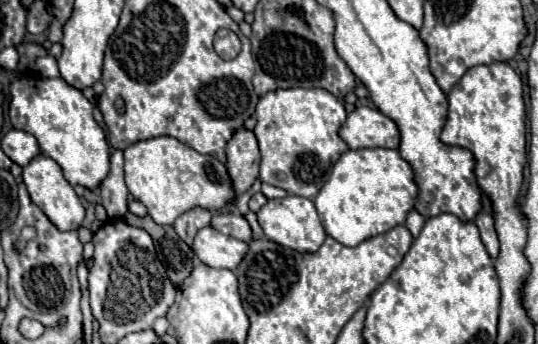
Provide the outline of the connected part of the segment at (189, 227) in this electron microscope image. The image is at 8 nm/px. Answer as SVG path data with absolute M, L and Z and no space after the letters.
M191 209L187 213L183 213L181 217L177 217L175 221L175 233L191 247L193 245L193 239L195 239L195 233L203 227L209 225L211 221L211 211L205 211L205 209Z

